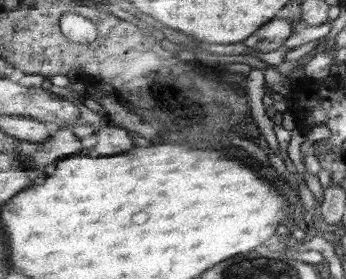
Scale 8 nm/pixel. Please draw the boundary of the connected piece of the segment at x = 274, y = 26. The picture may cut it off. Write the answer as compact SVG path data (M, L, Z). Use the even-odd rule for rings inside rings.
M284 17L278 18L262 26L260 30L247 38L243 44L254 52L274 52L274 50L282 48L292 34L291 22Z

